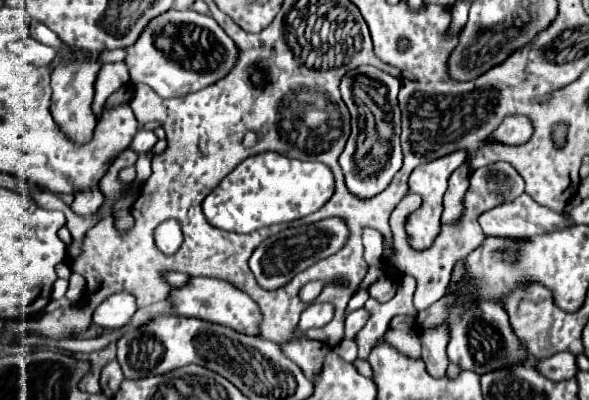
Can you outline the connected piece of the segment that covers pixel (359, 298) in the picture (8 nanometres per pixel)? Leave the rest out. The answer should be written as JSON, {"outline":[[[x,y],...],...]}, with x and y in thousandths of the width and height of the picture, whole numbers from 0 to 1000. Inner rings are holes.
{"outline":[[[613,718],[613,723],[610,723],[603,738],[599,738],[599,748],[593,753],[589,783],[593,783],[593,778],[599,778],[599,773],[616,768],[616,763],[620,763],[620,748],[626,748],[626,728],[623,728],[623,718]]]}

